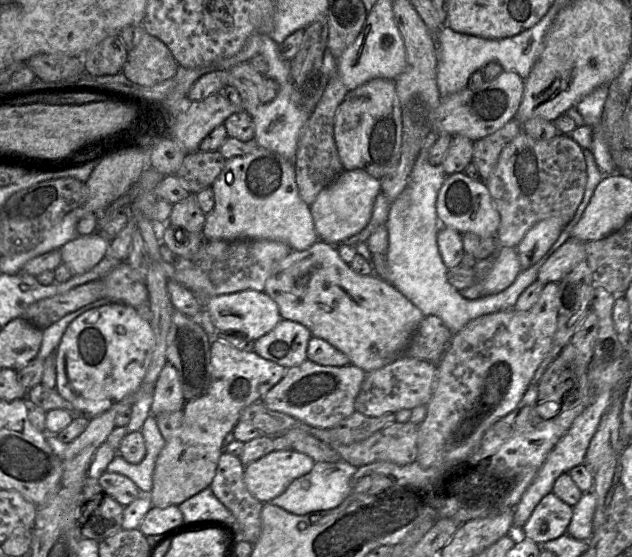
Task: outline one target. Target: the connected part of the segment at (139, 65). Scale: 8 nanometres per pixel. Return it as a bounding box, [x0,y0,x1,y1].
[122,33,178,87]

